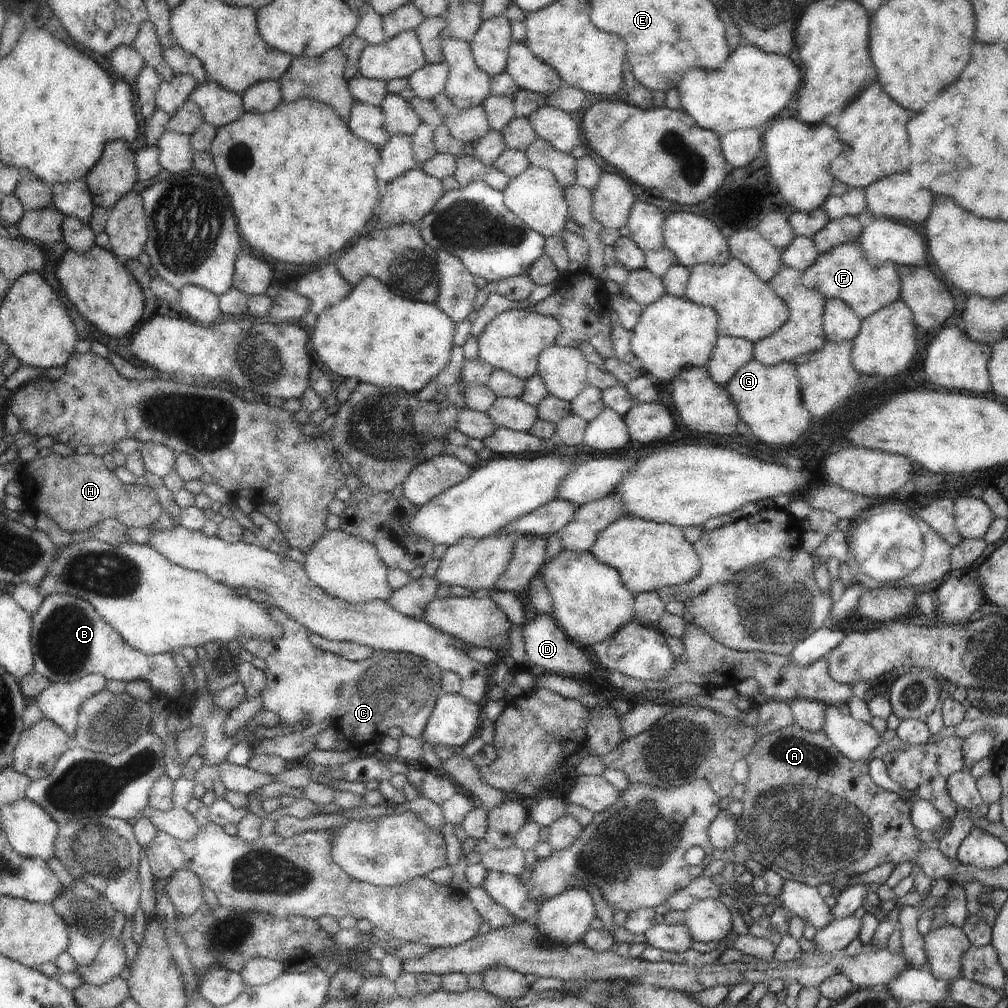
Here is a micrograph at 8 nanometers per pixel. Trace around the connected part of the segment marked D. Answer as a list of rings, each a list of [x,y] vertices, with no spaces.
[[[537,612],[533,619],[528,619],[521,627],[521,635],[525,642],[524,648],[528,667],[537,671],[568,675],[574,679],[590,677],[593,670],[588,654],[585,655],[582,648],[566,636],[566,633],[548,613],[538,614]]]

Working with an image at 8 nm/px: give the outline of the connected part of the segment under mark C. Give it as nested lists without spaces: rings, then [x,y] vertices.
[[[278,607],[269,608],[273,614],[273,617],[279,622],[281,626],[281,632],[279,633],[279,638],[274,640],[269,640],[267,643],[260,642],[254,639],[245,639],[243,644],[237,649],[244,648],[249,650],[254,656],[259,656],[266,662],[265,672],[265,687],[261,690],[261,701],[264,711],[272,711],[279,716],[282,725],[289,726],[290,724],[302,724],[306,722],[307,725],[321,722],[322,720],[330,720],[338,729],[339,734],[351,742],[351,746],[365,751],[366,746],[374,745],[380,743],[382,738],[387,734],[390,728],[402,728],[404,735],[410,735],[415,738],[420,738],[424,732],[424,727],[427,726],[428,720],[431,718],[431,712],[435,707],[435,702],[438,700],[441,693],[441,673],[439,665],[434,661],[425,659],[424,657],[419,657],[418,655],[413,655],[412,653],[397,653],[397,652],[386,652],[383,650],[376,650],[372,652],[370,658],[364,658],[364,660],[346,660],[342,657],[337,657],[336,654],[325,651],[320,647],[314,646],[309,639],[310,630],[306,628],[303,624],[300,624],[295,617],[287,615],[284,611],[281,611]]]

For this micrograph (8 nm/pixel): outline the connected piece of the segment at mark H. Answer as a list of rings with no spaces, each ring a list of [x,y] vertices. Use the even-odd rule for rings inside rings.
[[[73,453],[66,457],[55,457],[53,454],[44,458],[35,458],[32,462],[23,464],[21,475],[23,483],[24,502],[30,504],[26,508],[34,509],[34,512],[44,509],[64,530],[68,532],[83,531],[93,527],[96,523],[108,519],[114,519],[127,527],[152,527],[152,525],[162,516],[162,507],[151,486],[122,484],[116,478],[114,471],[110,472],[100,456],[88,453],[79,455]]]

